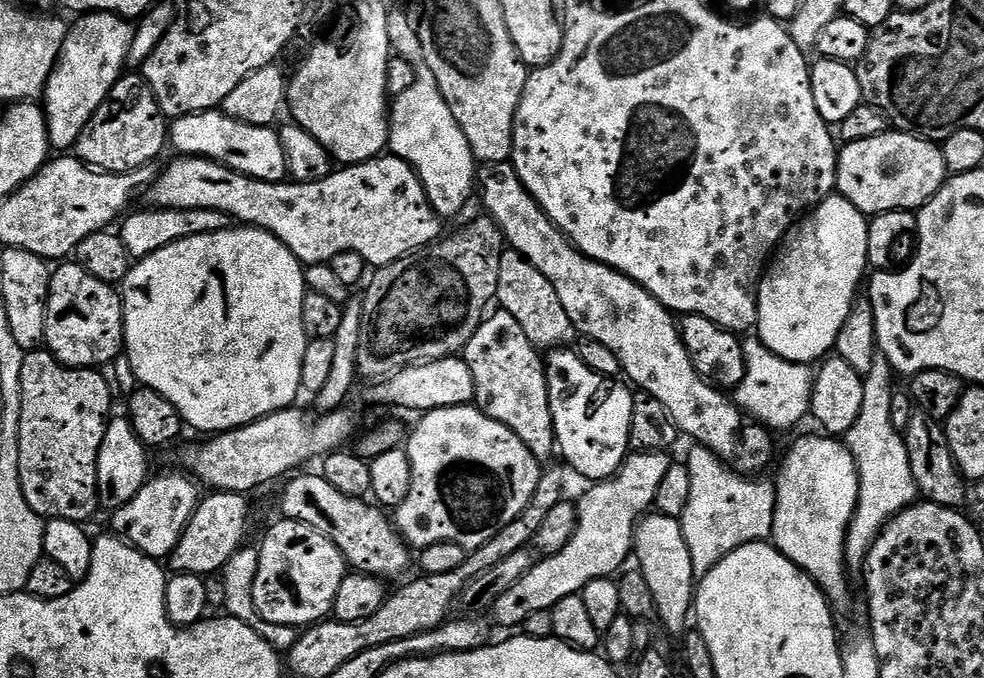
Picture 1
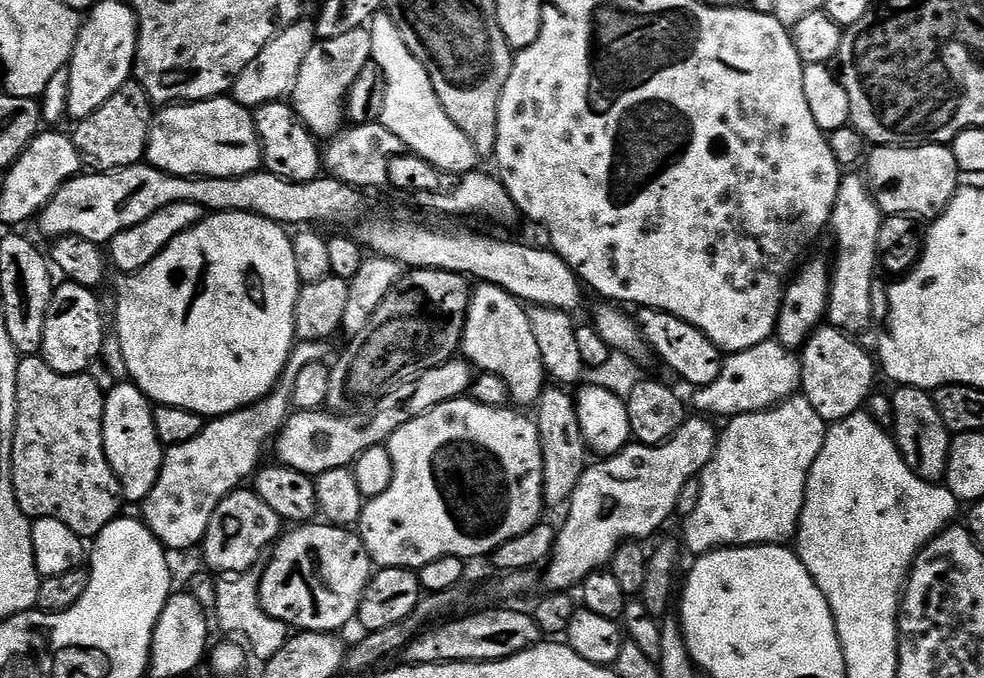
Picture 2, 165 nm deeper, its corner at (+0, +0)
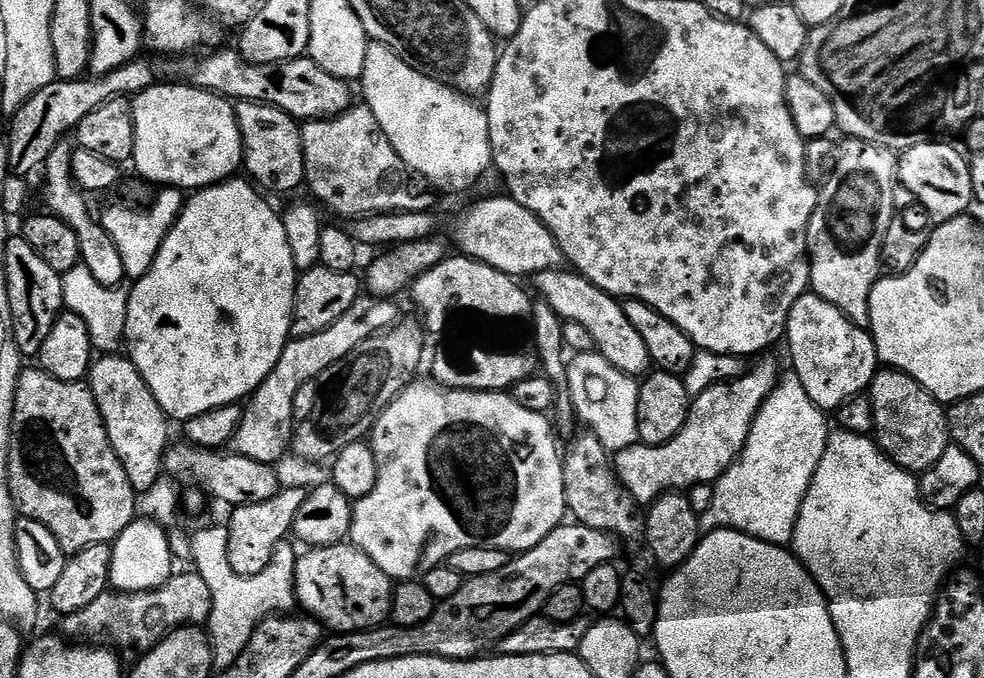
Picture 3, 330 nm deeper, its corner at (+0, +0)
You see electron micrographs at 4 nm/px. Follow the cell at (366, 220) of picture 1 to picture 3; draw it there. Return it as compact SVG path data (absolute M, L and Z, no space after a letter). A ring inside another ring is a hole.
M563 267L551 268L540 272L534 277L534 284L540 291L539 295L547 300L548 305L565 322L578 322L590 333L596 343L595 351L605 356L618 370L622 370L627 376L640 378L649 371L652 359L646 350L646 342L638 335L638 330L630 326L624 313L624 305L617 297L611 296L609 292L603 292L598 286L594 286L575 270L564 272Z

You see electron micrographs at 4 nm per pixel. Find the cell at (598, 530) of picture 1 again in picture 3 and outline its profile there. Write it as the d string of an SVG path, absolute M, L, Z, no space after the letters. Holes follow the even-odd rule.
M760 358L751 365L750 370L745 371L743 376L738 376L734 380L728 380L725 384L715 384L710 386L701 396L695 397L691 401L686 426L670 442L650 446L639 442L630 445L626 450L615 453L614 467L616 476L622 482L622 486L627 488L628 493L635 498L637 504L647 506L652 501L657 500L663 492L674 492L677 490L687 490L693 484L715 485L722 473L740 457L740 451L744 449L746 438L750 432L750 426L764 399L776 388L776 381L782 375L782 369L772 360Z

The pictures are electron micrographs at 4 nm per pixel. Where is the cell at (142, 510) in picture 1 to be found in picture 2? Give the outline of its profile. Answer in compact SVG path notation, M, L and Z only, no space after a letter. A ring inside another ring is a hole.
M300 342L295 345L286 362L284 372L280 376L280 383L261 398L244 408L239 408L236 412L231 412L228 416L218 416L209 419L204 428L190 442L182 442L178 446L167 449L164 453L164 465L158 474L158 482L154 482L154 490L144 499L142 505L142 519L148 525L148 529L160 539L160 543L165 549L173 553L184 552L187 548L192 548L203 541L206 534L206 526L210 526L210 518L214 510L223 500L237 491L244 479L251 477L253 473L261 467L260 459L264 456L264 447L271 445L280 431L284 429L285 422L288 421L292 407L292 387L294 378L298 378L298 373L311 364L319 364L325 359L329 345L324 342Z

